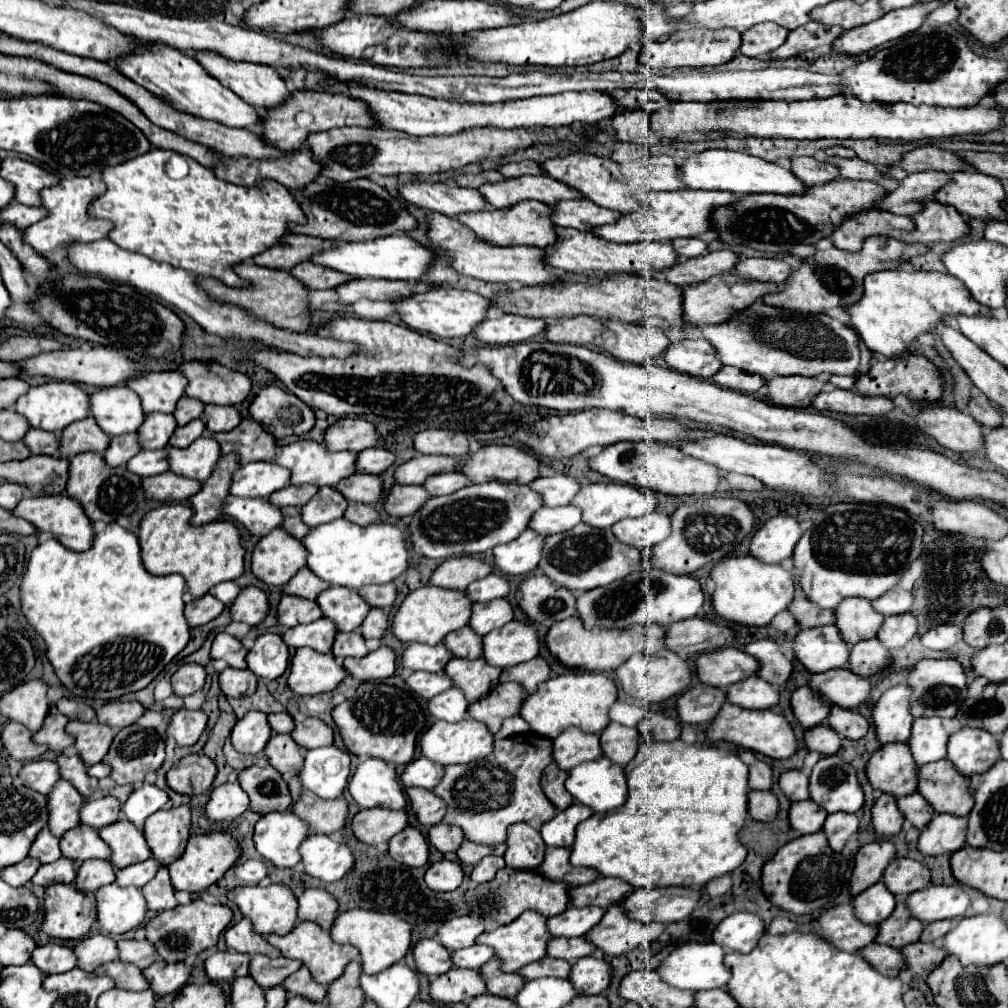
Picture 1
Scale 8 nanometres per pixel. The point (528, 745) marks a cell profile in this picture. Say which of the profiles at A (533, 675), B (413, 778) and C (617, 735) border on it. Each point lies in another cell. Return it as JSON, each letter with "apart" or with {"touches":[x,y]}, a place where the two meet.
{"A":"apart","B":{"touches":[441,779]},"C":"apart"}

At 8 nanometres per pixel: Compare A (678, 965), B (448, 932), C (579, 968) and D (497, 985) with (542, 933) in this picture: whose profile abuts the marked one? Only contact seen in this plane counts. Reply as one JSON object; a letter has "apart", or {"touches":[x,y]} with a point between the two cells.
{"A":"apart","B":{"touches":[481,934]},"C":"apart","D":{"touches":[505,970]}}

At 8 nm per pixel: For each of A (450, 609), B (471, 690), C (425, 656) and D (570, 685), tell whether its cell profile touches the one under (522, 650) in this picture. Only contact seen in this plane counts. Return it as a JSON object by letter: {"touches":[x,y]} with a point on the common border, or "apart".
{"A":"apart","B":{"touches":[490,663]},"C":"apart","D":"apart"}

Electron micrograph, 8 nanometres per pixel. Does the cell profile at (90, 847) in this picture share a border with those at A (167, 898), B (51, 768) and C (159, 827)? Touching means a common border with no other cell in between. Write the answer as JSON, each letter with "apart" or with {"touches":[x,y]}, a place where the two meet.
{"A":"apart","B":"apart","C":"apart"}

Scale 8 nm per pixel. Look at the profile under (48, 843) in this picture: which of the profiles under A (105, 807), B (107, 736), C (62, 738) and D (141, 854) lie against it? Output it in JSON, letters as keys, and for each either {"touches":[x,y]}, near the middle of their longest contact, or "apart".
{"A":"apart","B":"apart","C":"apart","D":"apart"}

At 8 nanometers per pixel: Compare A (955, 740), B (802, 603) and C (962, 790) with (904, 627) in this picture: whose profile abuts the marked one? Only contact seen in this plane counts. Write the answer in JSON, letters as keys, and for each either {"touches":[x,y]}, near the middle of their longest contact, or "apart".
{"A":"apart","B":"apart","C":"apart"}

